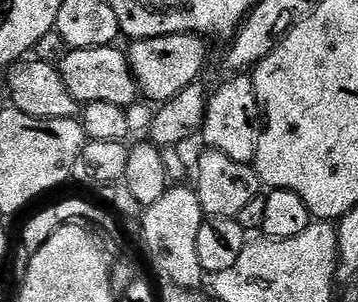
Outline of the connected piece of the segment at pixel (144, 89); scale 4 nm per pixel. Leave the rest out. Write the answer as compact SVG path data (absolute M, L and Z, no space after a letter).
M177 33L167 37L139 37L129 42L130 69L138 79L138 88L151 102L165 103L181 98L189 85L195 84L206 65L205 36Z

